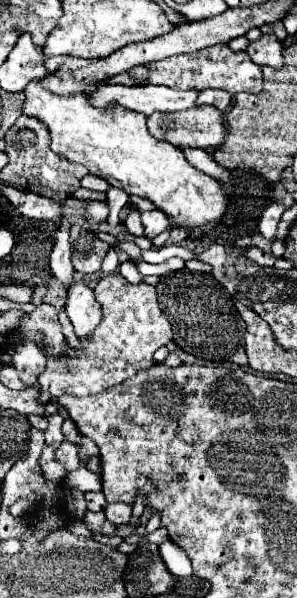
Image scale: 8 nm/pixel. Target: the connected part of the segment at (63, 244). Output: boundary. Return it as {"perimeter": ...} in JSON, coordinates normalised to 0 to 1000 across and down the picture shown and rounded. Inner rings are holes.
{"perimeter":[[[209,365],[209,375],[189,388],[189,408],[168,425],[168,448],[182,462],[229,482],[242,465],[249,465],[249,445],[236,438],[242,411],[236,411],[236,378],[242,371],[229,365]]]}

